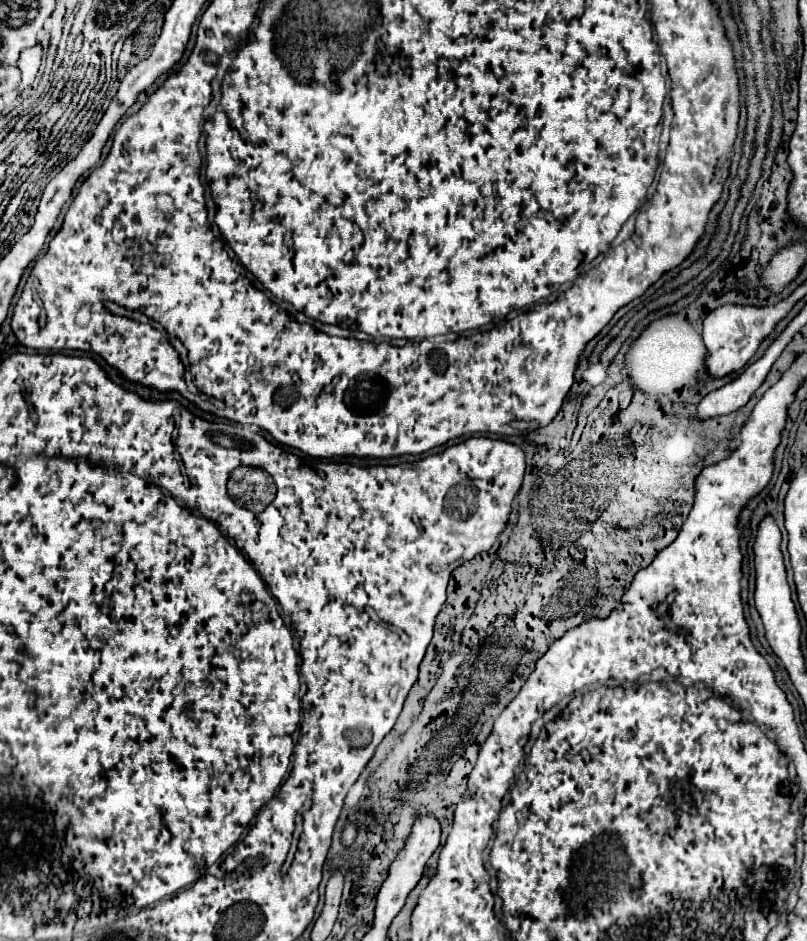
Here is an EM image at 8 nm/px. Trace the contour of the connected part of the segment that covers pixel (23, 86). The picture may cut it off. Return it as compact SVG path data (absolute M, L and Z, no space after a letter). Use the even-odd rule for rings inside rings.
M33 46L33 48L27 48L27 50L21 50L19 54L19 60L17 60L17 68L21 70L21 82L19 82L19 92L27 90L37 72L39 72L39 66L41 66L41 56L43 56L43 50L41 46Z

